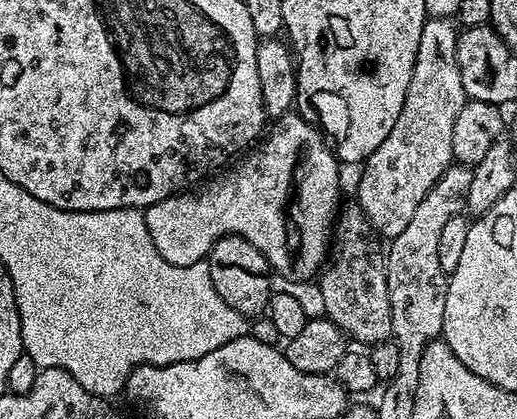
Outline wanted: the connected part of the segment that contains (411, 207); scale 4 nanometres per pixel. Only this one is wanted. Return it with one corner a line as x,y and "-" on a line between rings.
427,17
424,32
420,32
420,48
416,48
416,64
412,68
408,96
404,96
404,108
400,108
400,116
392,132
388,132
388,140
384,140
384,144
380,144
380,148
376,148
376,152
372,152
361,167
363,170
358,178
356,201
364,216
368,216
375,234
383,239
396,238
407,227
424,196
454,162
452,124
456,124
456,116
460,116
460,108
464,108
468,100
464,83
460,80
460,68
456,64
459,33
459,27
450,18

